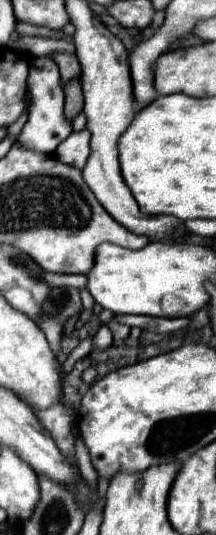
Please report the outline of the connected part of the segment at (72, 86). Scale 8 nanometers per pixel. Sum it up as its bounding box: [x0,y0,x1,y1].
[64,79,83,121]

